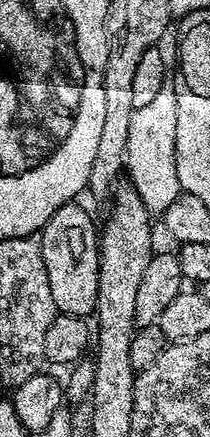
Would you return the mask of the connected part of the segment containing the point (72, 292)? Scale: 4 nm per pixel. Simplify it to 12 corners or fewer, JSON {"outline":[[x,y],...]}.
{"outline":[[63,204],[41,229],[56,313],[90,317],[97,224]]}

